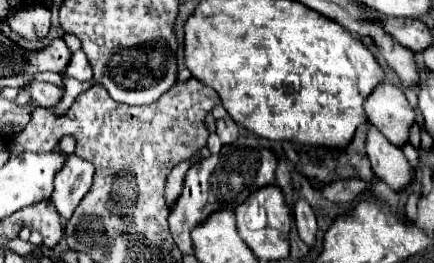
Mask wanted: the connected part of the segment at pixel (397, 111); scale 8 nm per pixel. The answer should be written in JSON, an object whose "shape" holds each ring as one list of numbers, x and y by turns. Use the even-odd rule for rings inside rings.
{"shape":[[390,81,378,83,376,91,364,101,364,111,388,141,394,145,408,141,408,127,414,123,414,111,404,93]]}

